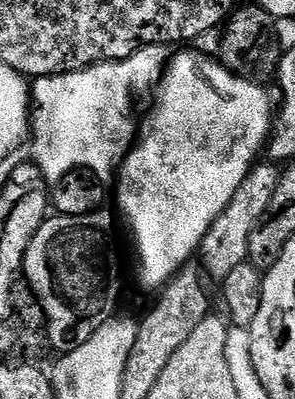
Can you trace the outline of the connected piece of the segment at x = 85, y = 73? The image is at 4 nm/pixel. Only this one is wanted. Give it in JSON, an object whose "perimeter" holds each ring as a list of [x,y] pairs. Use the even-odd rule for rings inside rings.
{"perimeter":[[[143,46],[130,58],[122,58],[118,62],[97,62],[76,72],[53,74],[47,78],[33,79],[34,86],[34,139],[30,142],[30,154],[42,174],[50,184],[59,182],[65,174],[74,170],[93,170],[97,178],[109,180],[115,177],[116,167],[125,162],[136,142],[136,122],[134,126],[135,98],[126,98],[126,90],[134,86],[134,82],[155,82],[161,79],[167,65],[167,47]]]}

